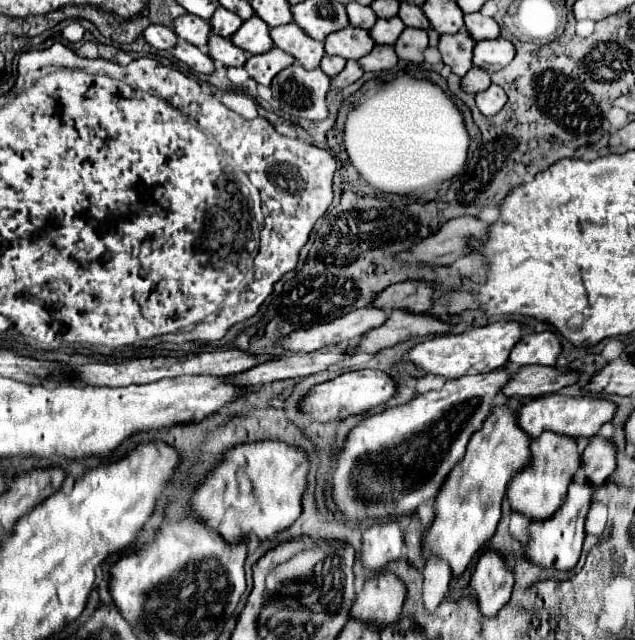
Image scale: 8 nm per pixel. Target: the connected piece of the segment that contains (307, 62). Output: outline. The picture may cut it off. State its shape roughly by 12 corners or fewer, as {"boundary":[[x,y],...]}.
{"boundary":[[296,23],[270,31],[276,47],[316,69],[324,43],[304,35]]}

